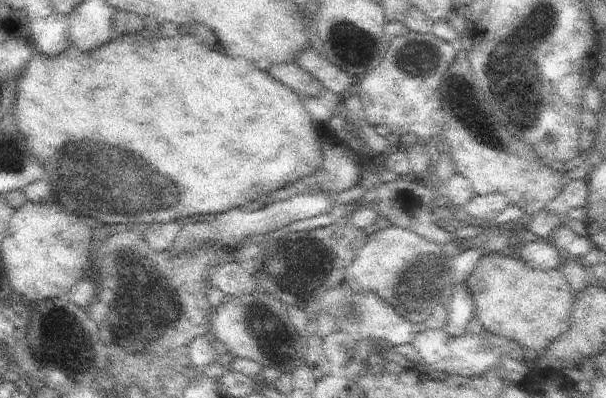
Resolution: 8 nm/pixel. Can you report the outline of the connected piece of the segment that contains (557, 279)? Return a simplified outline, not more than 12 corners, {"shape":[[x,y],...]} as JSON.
{"shape":[[516,245],[480,257],[468,283],[484,333],[538,355],[572,325],[564,271]]}

